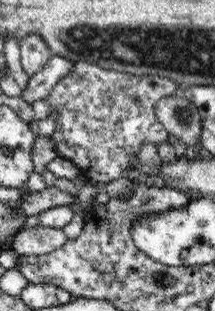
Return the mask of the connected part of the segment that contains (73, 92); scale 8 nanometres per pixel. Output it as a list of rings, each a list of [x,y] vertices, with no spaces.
[[[88,62],[75,63],[73,65],[72,71],[64,76],[59,82],[51,88],[47,96],[47,101],[51,105],[51,110],[58,114],[58,121],[56,122],[56,127],[54,133],[50,136],[55,143],[55,149],[57,149],[58,157],[69,160],[73,162],[74,166],[80,170],[80,172],[86,176],[89,180],[93,182],[107,183],[119,178],[125,170],[135,169],[133,165],[134,160],[137,160],[137,154],[139,154],[141,145],[143,142],[152,142],[155,146],[159,143],[167,141],[167,129],[159,122],[159,119],[155,114],[155,106],[158,100],[161,100],[164,96],[175,95],[175,91],[179,84],[175,84],[172,80],[168,78],[163,78],[161,76],[135,76],[129,72],[119,72],[117,70],[109,70],[107,68],[101,68],[100,66],[89,64]]]

